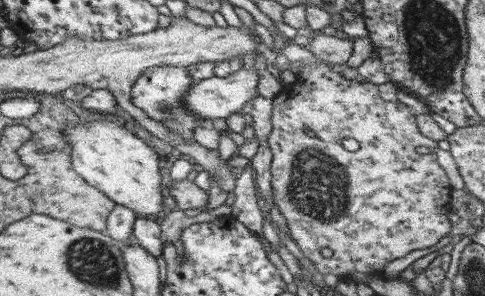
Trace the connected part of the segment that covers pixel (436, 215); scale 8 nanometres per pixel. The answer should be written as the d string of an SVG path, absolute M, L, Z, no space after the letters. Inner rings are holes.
M291 41L284 44L282 53L288 61L297 61L300 59L302 62L298 65L295 74L295 80L292 83L284 84L284 90L275 98L275 107L272 112L272 125L274 131L270 133L270 147L274 151L274 160L272 160L271 174L272 185L274 194L274 203L283 214L286 227L290 233L290 237L302 251L302 255L312 261L314 269L326 275L332 273L340 280L352 280L353 273L372 273L378 277L378 272L386 263L400 259L404 255L408 255L414 249L426 249L432 247L435 243L442 243L449 237L454 229L452 224L448 221L447 213L449 212L450 205L450 185L448 178L444 174L444 170L436 162L436 155L433 152L424 154L416 153L416 147L426 147L432 150L438 147L437 142L424 137L419 132L415 122L415 114L410 111L403 103L397 99L386 101L379 97L378 86L365 80L347 80L328 68L329 64L324 63L312 56L312 54L304 48L304 42ZM342 139L355 139L358 142L358 149L355 151L347 151L342 146Z

